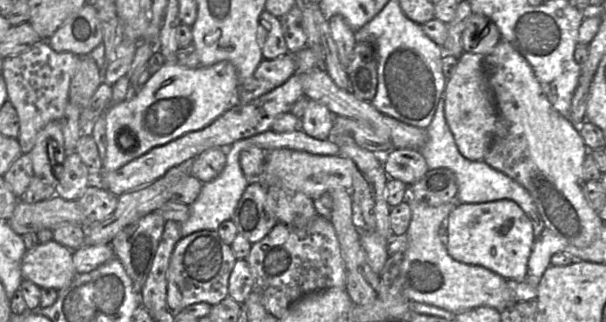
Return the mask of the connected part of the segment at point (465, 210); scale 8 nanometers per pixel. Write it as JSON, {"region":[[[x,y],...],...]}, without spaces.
{"region":[[[501,199],[485,203],[460,203],[446,219],[446,249],[456,261],[483,266],[506,280],[523,280],[535,242],[533,226],[514,201]]]}

